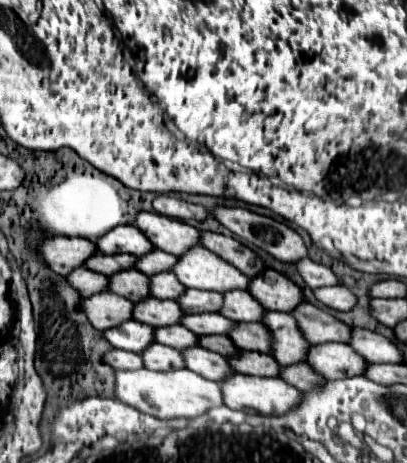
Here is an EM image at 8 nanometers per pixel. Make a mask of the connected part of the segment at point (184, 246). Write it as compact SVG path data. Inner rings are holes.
M151 212L137 214L137 228L145 232L145 236L153 242L155 248L175 256L183 256L201 240L201 232L197 228L181 220L173 220Z

